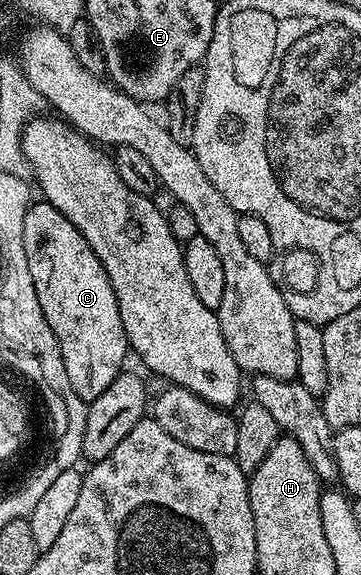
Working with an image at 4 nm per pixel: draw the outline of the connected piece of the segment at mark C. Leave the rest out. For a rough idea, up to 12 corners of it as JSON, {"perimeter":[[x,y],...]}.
{"perimeter":[[52,203],[25,213],[41,313],[77,397],[101,397],[129,344],[89,241]]}

